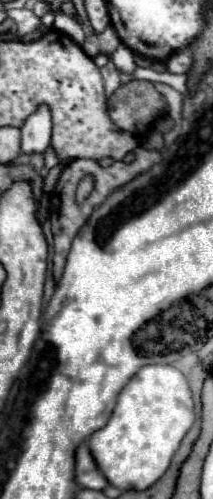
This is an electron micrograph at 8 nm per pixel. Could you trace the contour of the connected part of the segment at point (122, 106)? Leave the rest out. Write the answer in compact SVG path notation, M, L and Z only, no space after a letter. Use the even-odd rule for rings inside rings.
M130 81L108 97L108 113L118 129L142 137L150 123L166 113L166 101L150 81Z

